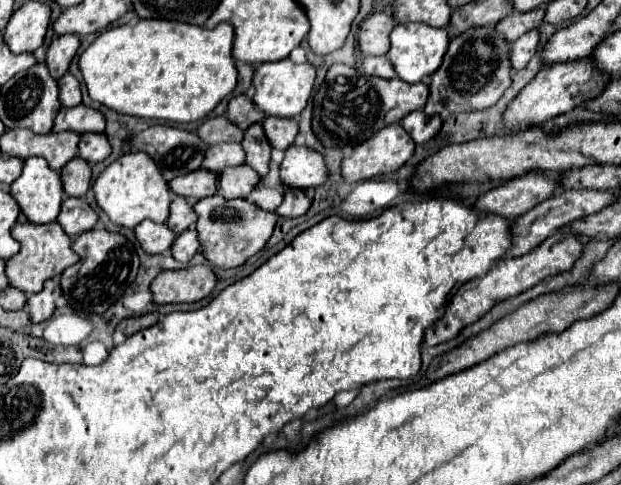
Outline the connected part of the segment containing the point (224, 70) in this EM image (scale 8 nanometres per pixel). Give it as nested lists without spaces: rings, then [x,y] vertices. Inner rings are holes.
[[[140,19],[134,27],[120,25],[104,31],[78,59],[88,95],[122,113],[168,123],[204,119],[236,87],[232,57],[234,29],[228,23],[216,29],[198,25]]]

